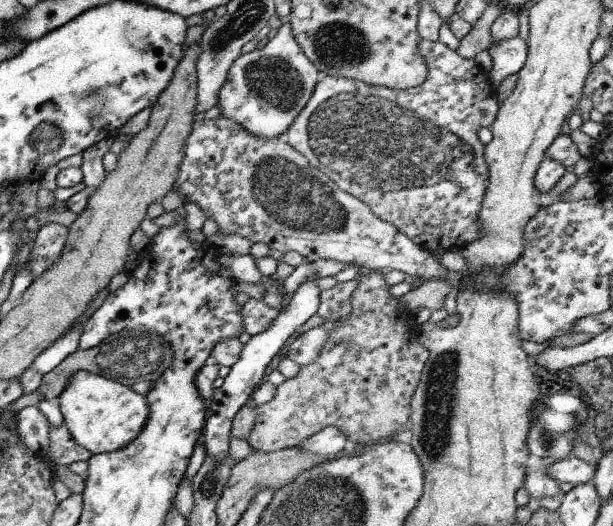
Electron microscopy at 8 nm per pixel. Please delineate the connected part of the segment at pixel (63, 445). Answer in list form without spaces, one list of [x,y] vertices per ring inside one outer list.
[[[63,424],[59,425],[59,427],[50,427],[48,429],[48,435],[48,452],[45,453],[45,456],[53,466],[58,464],[67,466],[73,461],[87,461],[87,458],[91,457],[92,453],[83,449],[83,447],[79,447],[72,440],[71,435],[67,433]]]

